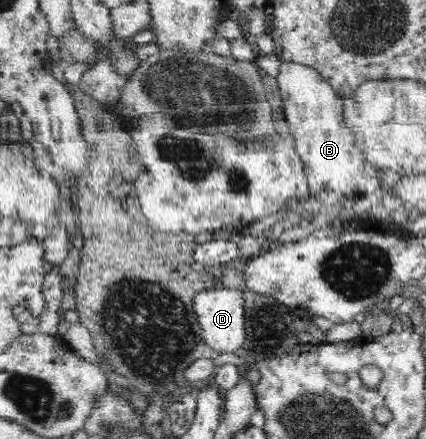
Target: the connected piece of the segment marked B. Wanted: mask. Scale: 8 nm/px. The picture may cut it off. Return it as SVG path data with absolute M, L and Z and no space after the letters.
M280 60L278 75L284 119L294 149L302 160L309 190L314 195L336 189L340 193L372 193L378 185L378 168L366 161L355 147L355 137L343 120L343 100L318 70L307 65Z

